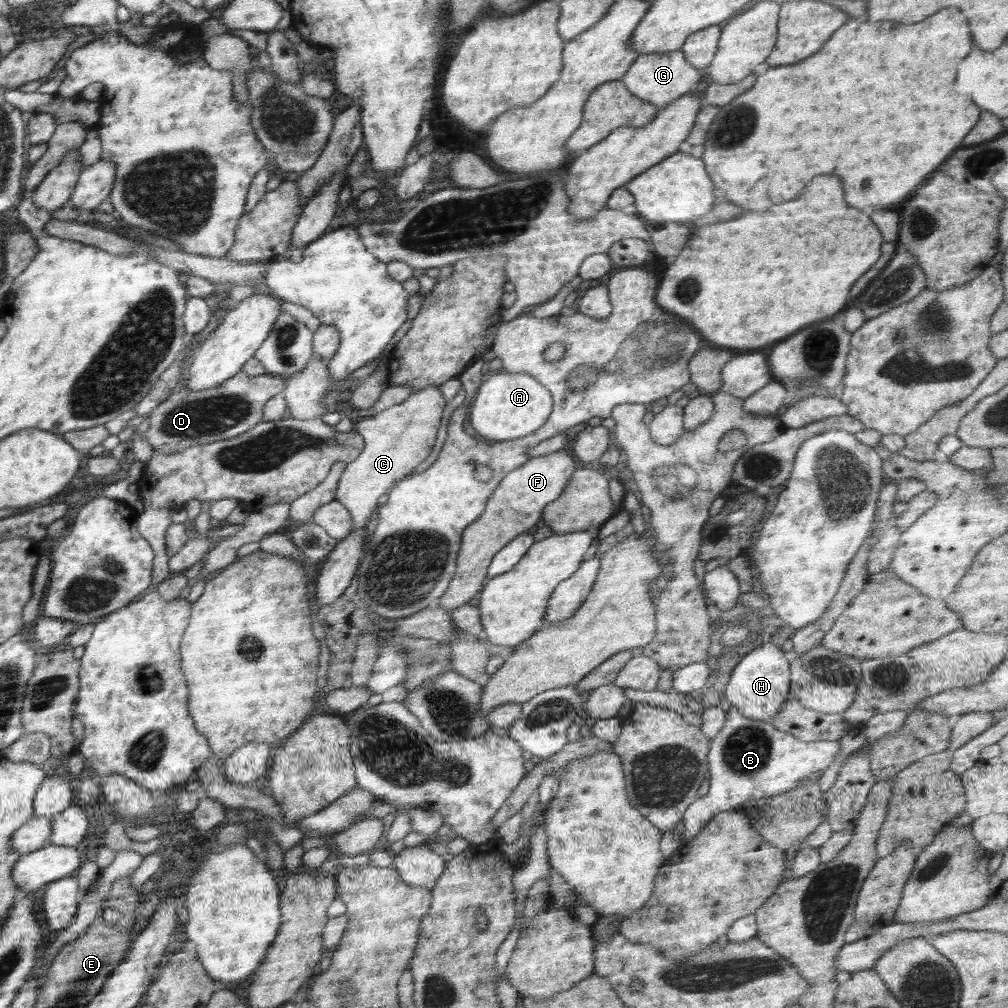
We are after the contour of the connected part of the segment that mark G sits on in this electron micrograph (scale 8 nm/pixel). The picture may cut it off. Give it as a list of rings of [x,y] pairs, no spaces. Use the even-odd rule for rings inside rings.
[[[675,50],[674,52],[653,52],[640,55],[629,66],[621,80],[634,96],[649,102],[658,110],[697,88],[697,84],[703,78],[704,73],[688,62],[681,50]]]

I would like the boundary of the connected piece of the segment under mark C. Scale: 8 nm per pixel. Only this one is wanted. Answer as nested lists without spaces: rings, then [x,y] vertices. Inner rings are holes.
[[[431,384],[380,414],[356,419],[354,430],[364,437],[365,449],[357,461],[345,466],[335,496],[351,512],[351,532],[366,526],[379,506],[380,496],[389,495],[397,482],[410,475],[431,454],[446,404],[439,387]]]

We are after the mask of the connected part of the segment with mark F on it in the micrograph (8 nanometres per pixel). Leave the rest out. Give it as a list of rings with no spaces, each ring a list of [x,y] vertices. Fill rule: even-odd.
[[[566,450],[529,459],[523,466],[508,473],[490,495],[484,512],[469,524],[461,538],[458,566],[438,606],[452,610],[465,605],[487,581],[487,572],[495,554],[513,538],[530,530],[542,516],[543,509],[560,497],[572,473],[581,465]]]

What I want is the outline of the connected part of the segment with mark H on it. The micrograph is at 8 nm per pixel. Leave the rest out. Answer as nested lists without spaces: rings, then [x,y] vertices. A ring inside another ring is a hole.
[[[771,642],[754,648],[732,670],[730,680],[725,686],[725,698],[742,716],[763,721],[774,717],[782,710],[785,702],[791,699],[789,661],[790,657]]]

